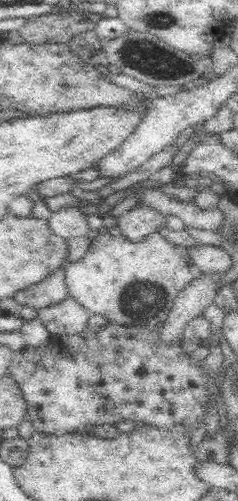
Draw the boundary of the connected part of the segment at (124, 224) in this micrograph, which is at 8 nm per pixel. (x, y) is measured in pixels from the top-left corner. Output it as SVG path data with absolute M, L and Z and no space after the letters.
M136 205L117 217L120 232L132 242L140 242L145 236L167 226L168 218L148 205Z

